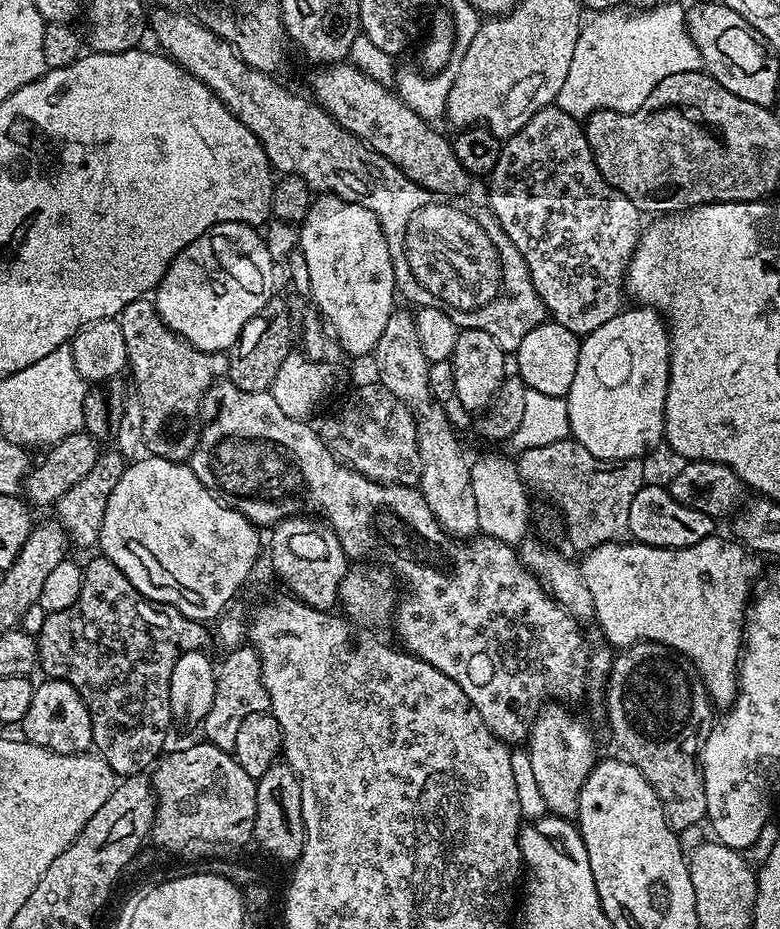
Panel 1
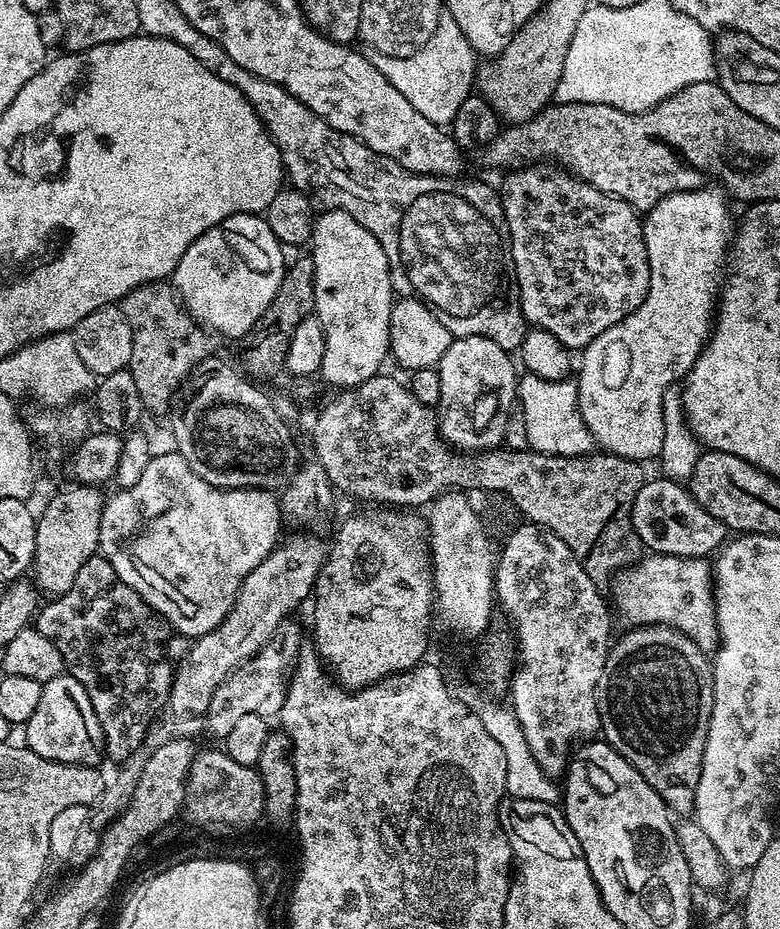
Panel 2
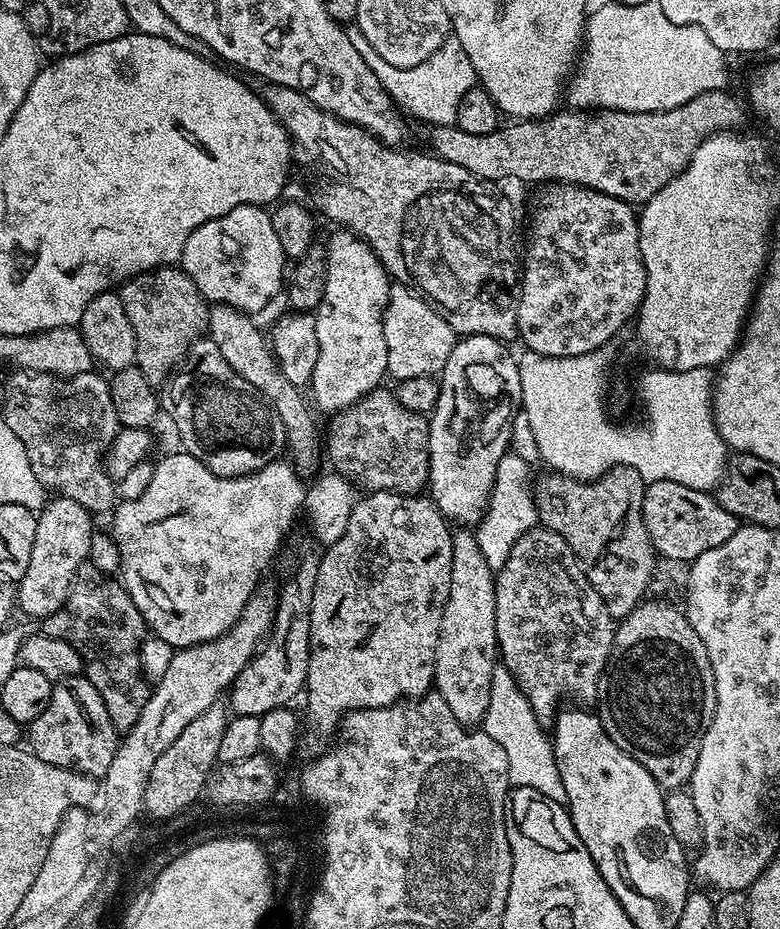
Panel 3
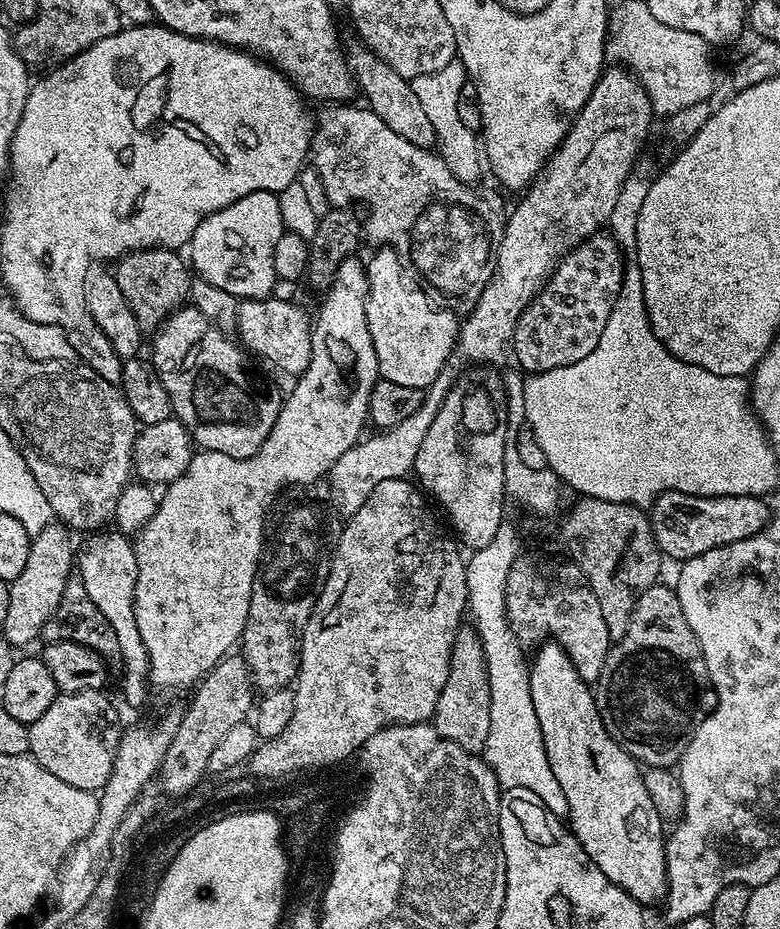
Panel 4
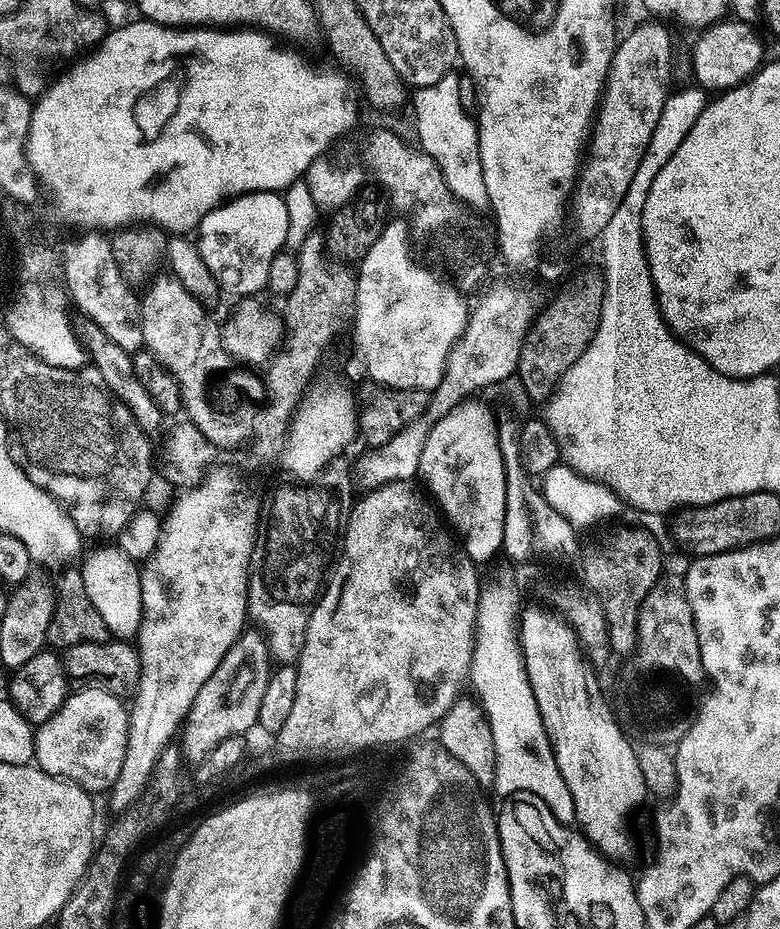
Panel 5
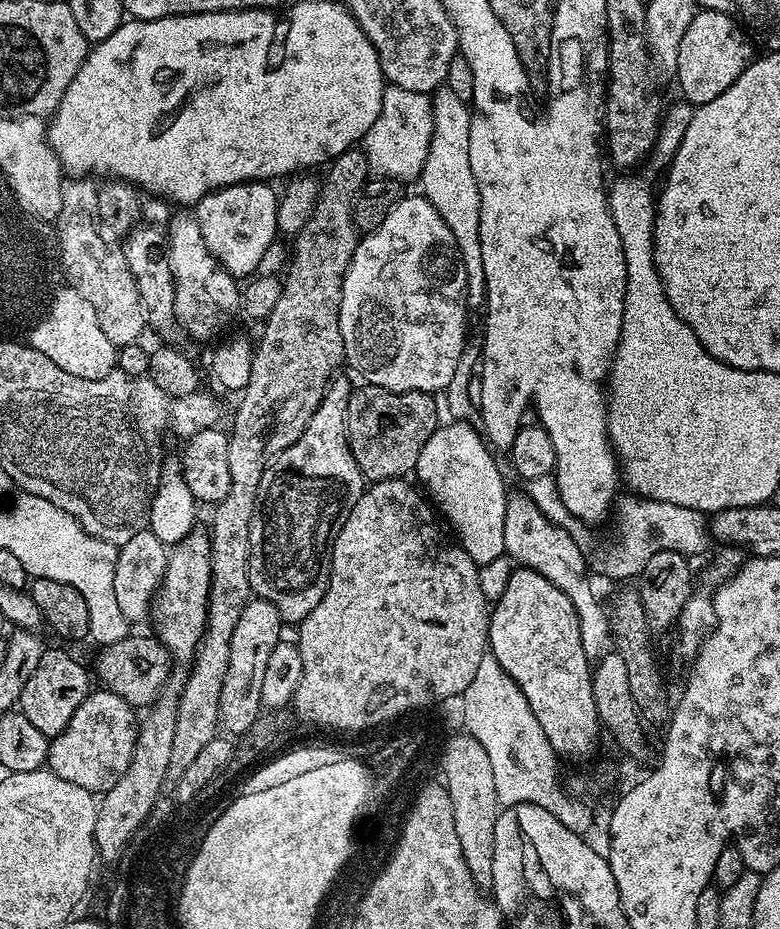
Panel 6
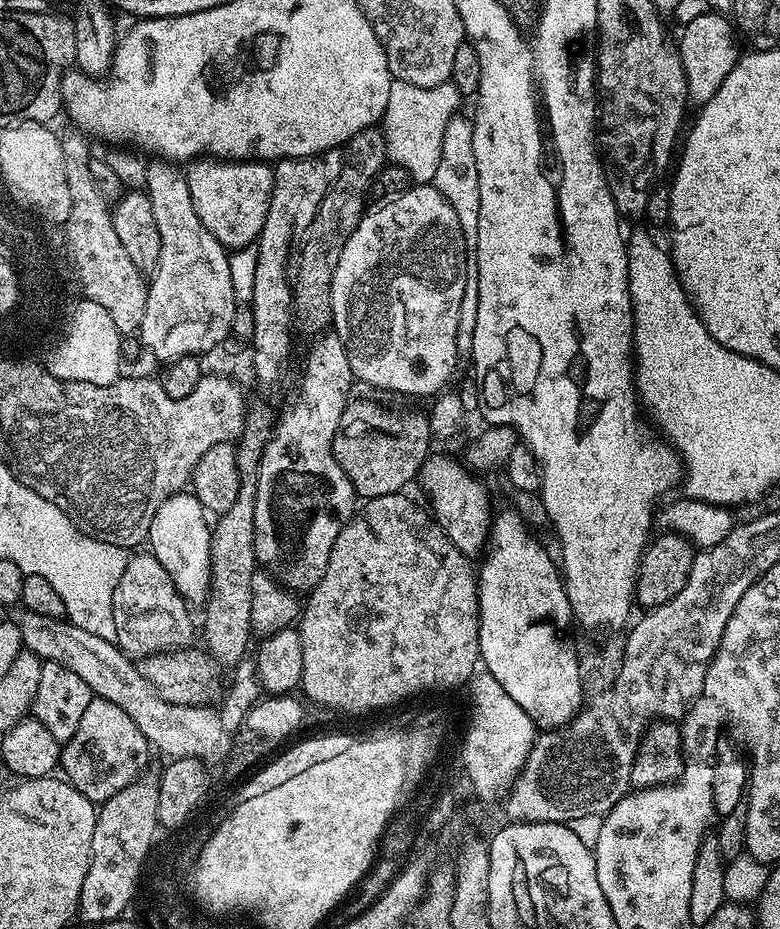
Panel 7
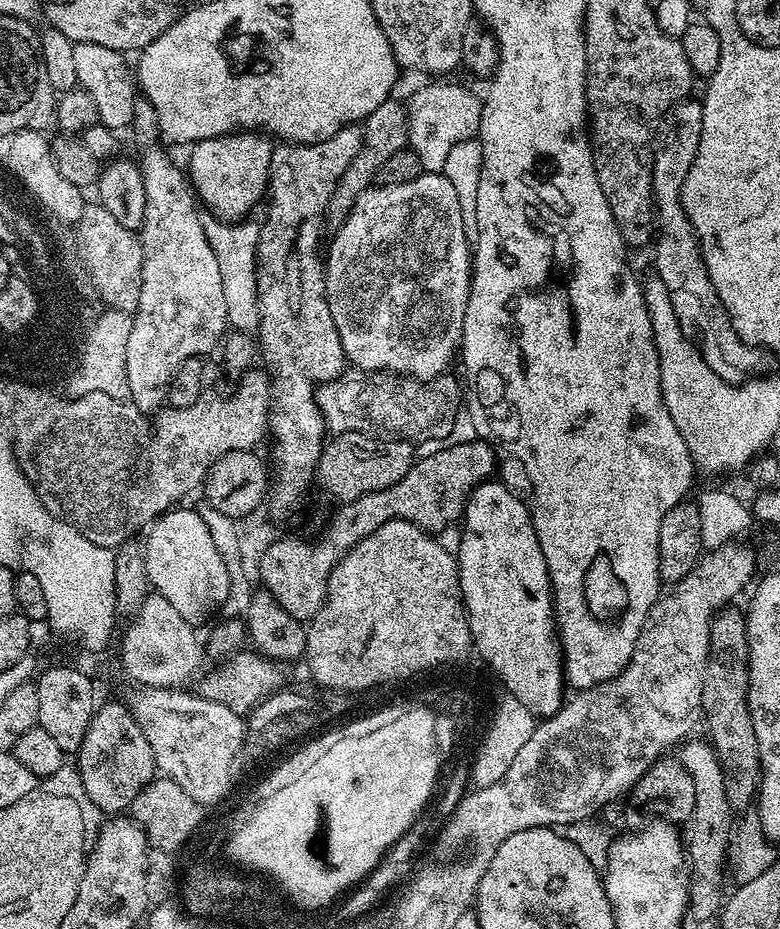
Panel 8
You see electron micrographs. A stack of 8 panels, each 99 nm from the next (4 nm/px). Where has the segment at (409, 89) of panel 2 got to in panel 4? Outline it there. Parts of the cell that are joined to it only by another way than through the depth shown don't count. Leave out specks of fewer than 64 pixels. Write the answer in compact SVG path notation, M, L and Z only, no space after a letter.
M454 59L446 66L442 66L442 70L434 74L422 74L410 83L414 95L418 97L418 102L426 113L426 118L430 118L430 126L434 126L438 152L443 156L450 174L454 174L454 178L458 178L464 184L477 183L482 170L484 171L480 142L477 133L462 126L462 121L458 118L458 94L466 83L463 64L459 59Z

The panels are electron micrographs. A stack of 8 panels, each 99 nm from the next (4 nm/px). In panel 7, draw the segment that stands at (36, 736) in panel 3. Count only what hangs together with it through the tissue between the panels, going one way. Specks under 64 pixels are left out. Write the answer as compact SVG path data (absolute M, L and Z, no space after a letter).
M93 698L82 713L78 730L74 730L74 738L63 741L60 768L63 779L74 785L87 800L99 806L144 775L149 767L148 752L148 739L142 730L138 730L138 726L134 726L134 718L130 718L126 710L114 706L114 702Z

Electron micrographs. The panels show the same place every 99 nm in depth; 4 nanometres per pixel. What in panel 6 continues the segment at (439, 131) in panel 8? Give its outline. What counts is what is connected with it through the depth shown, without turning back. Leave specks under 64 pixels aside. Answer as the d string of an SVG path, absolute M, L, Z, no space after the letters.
M388 84L382 94L382 110L378 110L374 126L370 126L362 141L362 151L368 160L369 173L376 178L419 181L426 166L426 154L430 150L433 130L431 95L418 90L402 90L402 86Z

